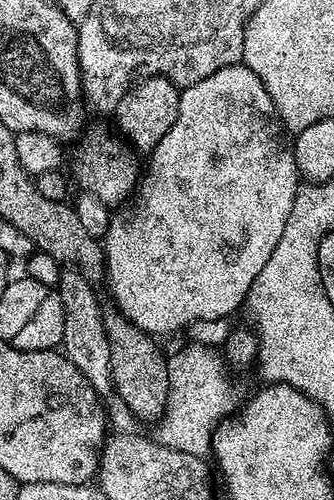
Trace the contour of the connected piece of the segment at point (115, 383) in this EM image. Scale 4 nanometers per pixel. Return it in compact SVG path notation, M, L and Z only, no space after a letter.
M104 310L104 327L110 340L110 364L112 365L112 389L115 397L120 398L136 420L141 423L152 422L165 416L167 398L170 392L167 376L168 358L160 351L155 337L139 330L121 310Z

